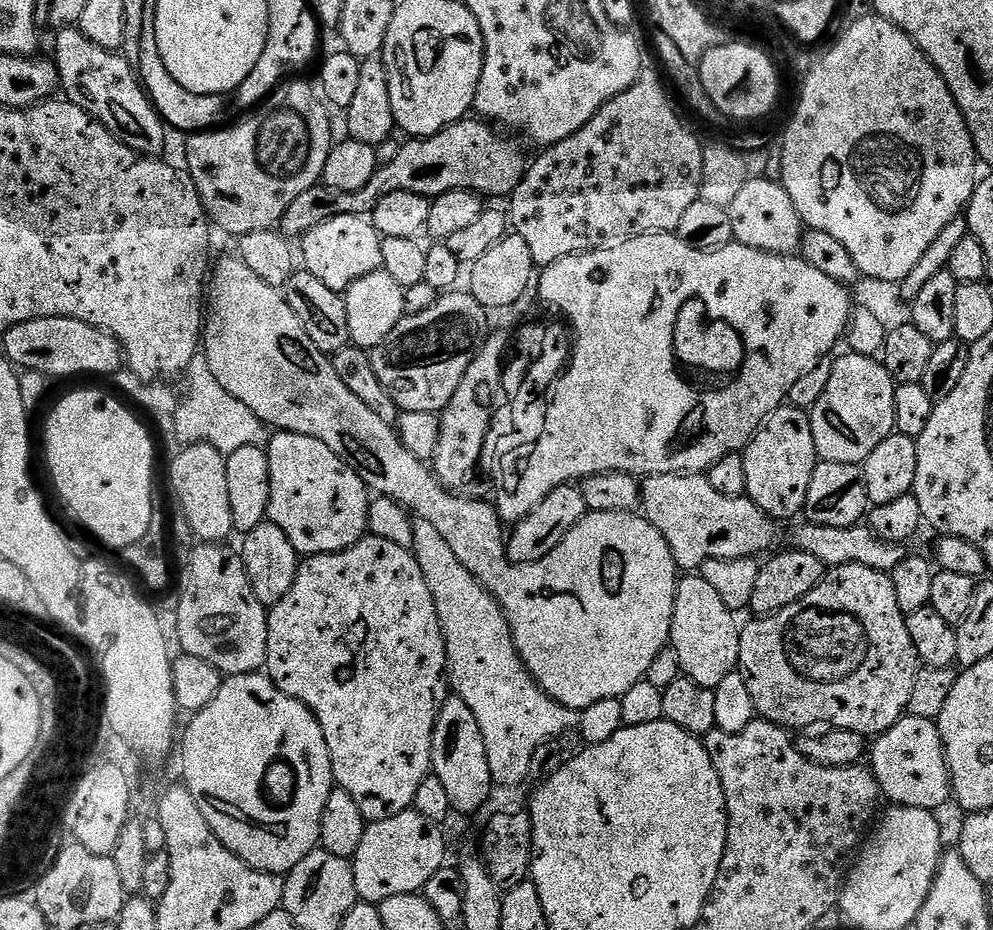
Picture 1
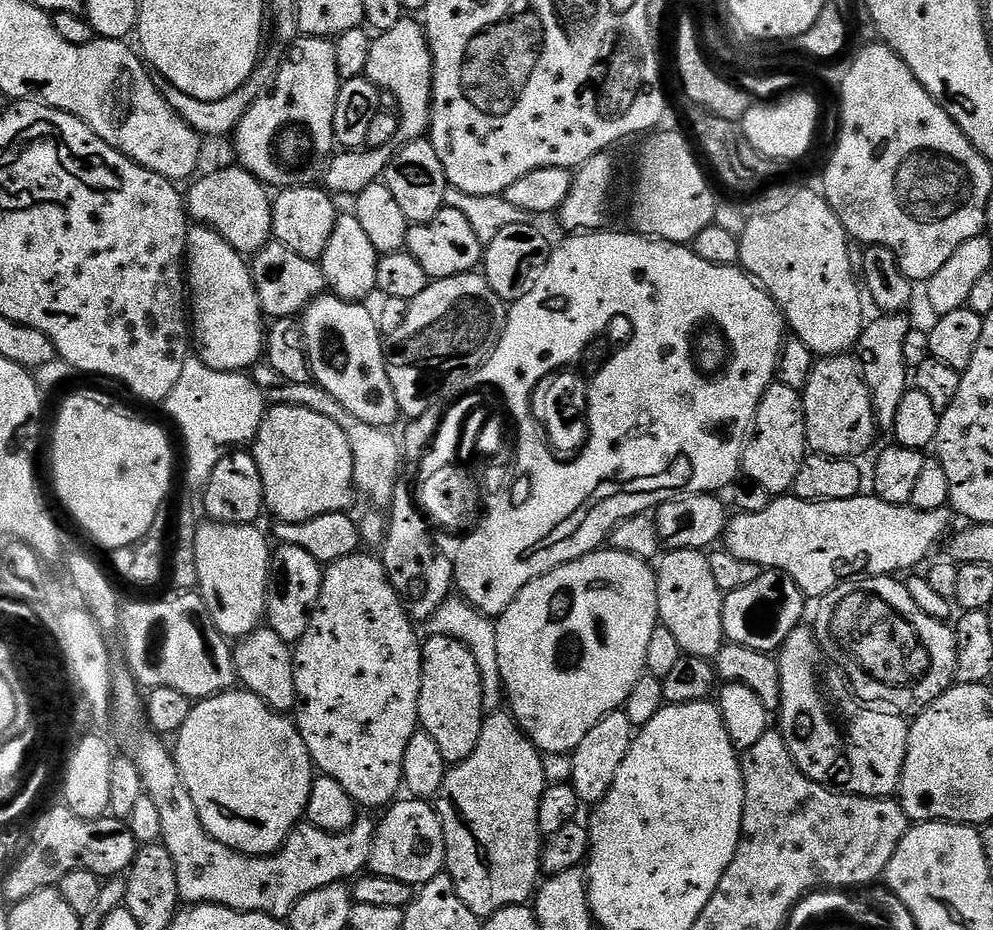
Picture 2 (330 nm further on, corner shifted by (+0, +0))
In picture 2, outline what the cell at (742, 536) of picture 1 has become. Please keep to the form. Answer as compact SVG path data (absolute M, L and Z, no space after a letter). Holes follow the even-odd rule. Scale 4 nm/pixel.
M780 494L773 499L770 506L766 506L766 510L758 514L742 512L733 515L725 527L722 544L734 558L742 562L754 562L762 570L783 572L799 586L805 597L819 598L833 592L837 584L857 578L888 578L893 574L919 569L916 567L940 543L940 547L945 543L952 519L953 513L947 507L919 512L911 506L882 502L874 494L861 494L841 500L799 500L794 494Z

